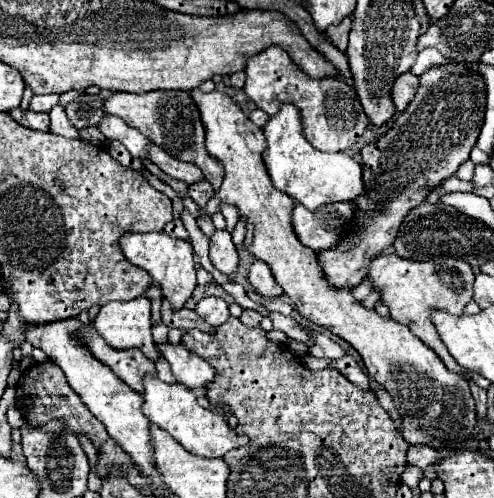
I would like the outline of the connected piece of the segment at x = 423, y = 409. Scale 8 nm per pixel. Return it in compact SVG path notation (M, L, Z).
M196 88L188 94L196 102L208 134L206 150L226 172L220 190L208 200L206 212L218 212L222 200L238 208L240 218L246 222L244 248L270 266L276 282L306 320L340 336L362 356L368 374L392 396L402 418L400 434L408 444L424 444L440 452L458 452L476 426L468 380L462 374L450 372L444 362L408 330L408 326L398 324L392 318L382 318L376 310L366 310L354 300L352 290L340 290L326 284L324 276L320 276L320 264L316 264L316 252L302 246L292 232L290 214L294 200L274 188L268 170L264 168L264 160L260 160L260 152L264 152L262 128L258 128L224 92L202 92Z

